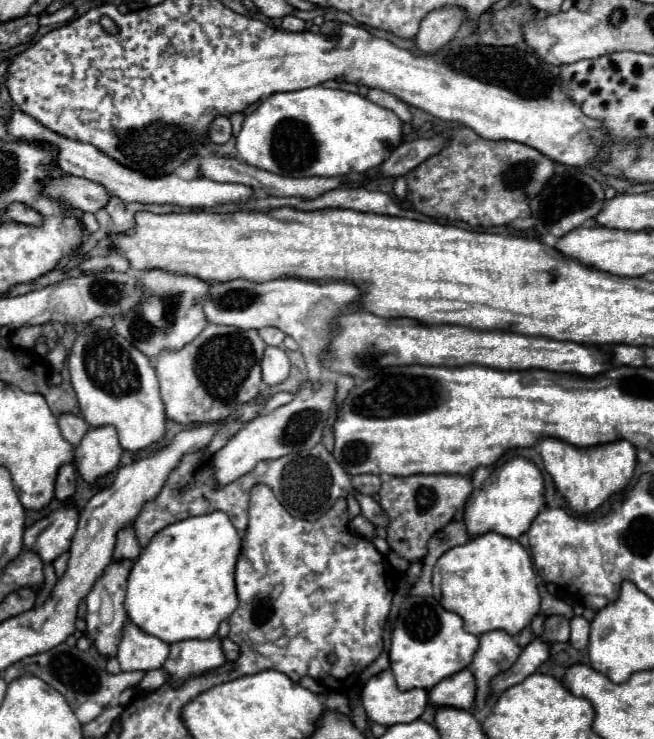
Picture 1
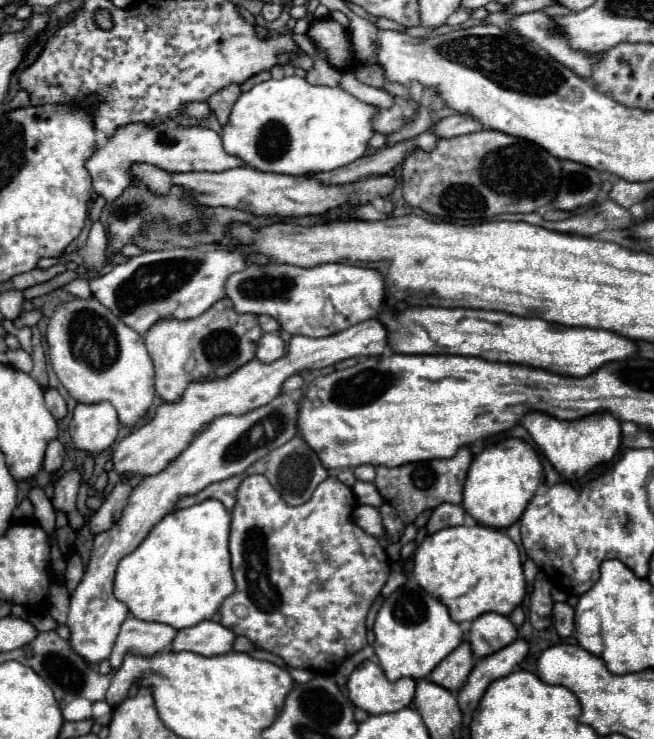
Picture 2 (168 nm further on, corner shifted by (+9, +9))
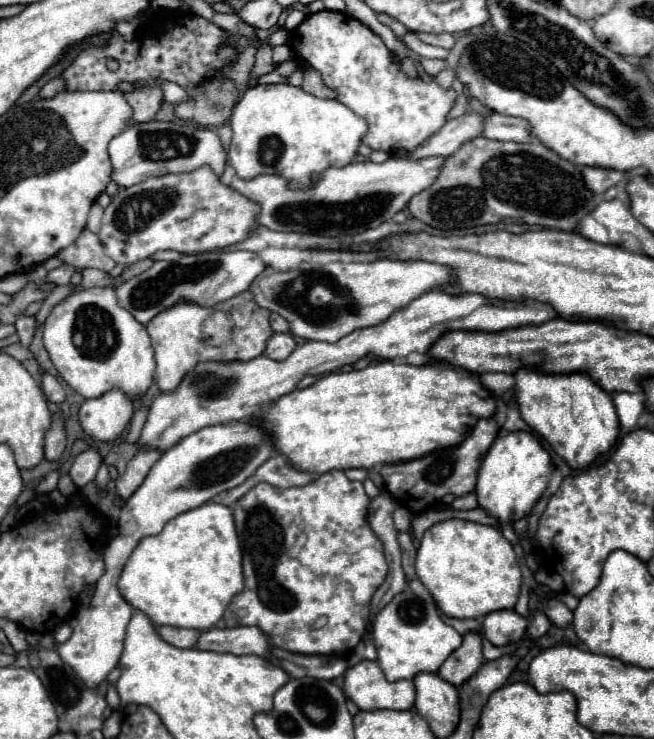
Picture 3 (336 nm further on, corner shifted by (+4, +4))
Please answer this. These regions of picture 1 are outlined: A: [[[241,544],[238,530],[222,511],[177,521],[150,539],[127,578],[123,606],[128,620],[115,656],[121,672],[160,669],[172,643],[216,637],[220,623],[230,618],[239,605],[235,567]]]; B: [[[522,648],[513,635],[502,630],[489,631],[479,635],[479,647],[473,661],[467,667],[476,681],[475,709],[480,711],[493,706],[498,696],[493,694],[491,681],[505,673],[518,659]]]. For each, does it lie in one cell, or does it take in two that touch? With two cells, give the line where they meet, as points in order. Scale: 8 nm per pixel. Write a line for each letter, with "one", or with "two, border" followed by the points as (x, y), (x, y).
A: two, border (128, 620), (146, 633), (157, 636), (168, 645)
B: one

